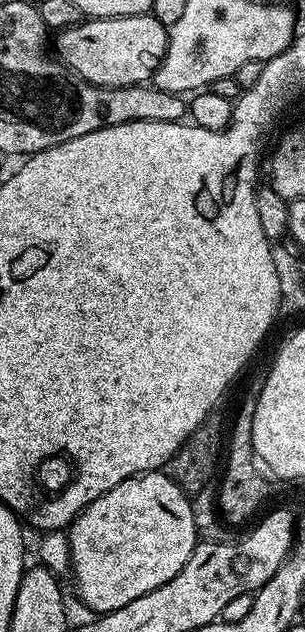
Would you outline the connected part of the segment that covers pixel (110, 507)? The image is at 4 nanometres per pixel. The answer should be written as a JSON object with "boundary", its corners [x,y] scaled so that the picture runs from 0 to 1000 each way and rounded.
{"boundary":[[[498,745],[456,748],[443,755],[426,755],[397,764],[384,764],[384,771],[344,777],[344,783],[331,783],[318,790],[305,790],[305,796],[282,799],[249,815],[226,832],[230,905],[236,908],[246,907],[246,932],[259,937],[262,948],[302,964],[302,972],[367,970],[384,967],[384,960],[410,960],[410,954],[436,954],[436,948],[462,948],[462,941],[475,941],[489,935],[554,922],[554,916],[567,916],[567,910],[580,910],[580,903],[593,903],[593,897],[607,897],[620,878],[646,861],[646,848],[639,850],[639,805],[626,801],[626,793],[630,788],[600,778],[593,769],[557,752],[534,745]]]}

